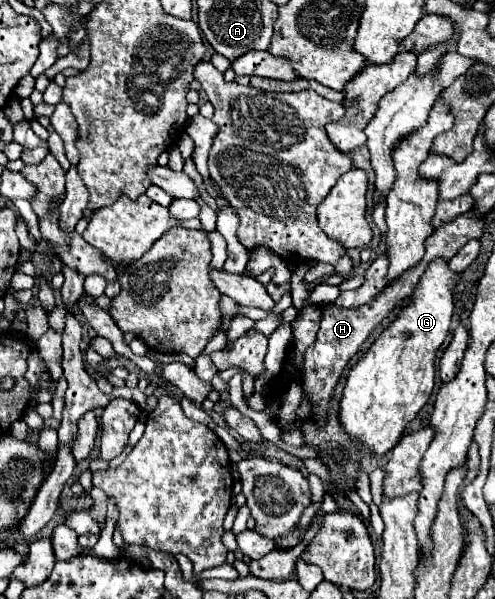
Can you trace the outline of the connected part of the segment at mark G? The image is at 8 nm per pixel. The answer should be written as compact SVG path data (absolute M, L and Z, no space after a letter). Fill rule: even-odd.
M435 260L429 264L425 274L421 276L409 306L405 306L399 316L379 334L379 338L373 342L373 346L365 352L365 356L351 368L347 376L347 386L341 398L341 426L363 442L363 446L373 456L387 454L403 436L405 426L419 414L419 410L427 404L433 384L435 384L435 356L441 344L445 342L451 326L451 316L455 310L453 294L459 284L461 274L453 272L447 264L447 260Z

